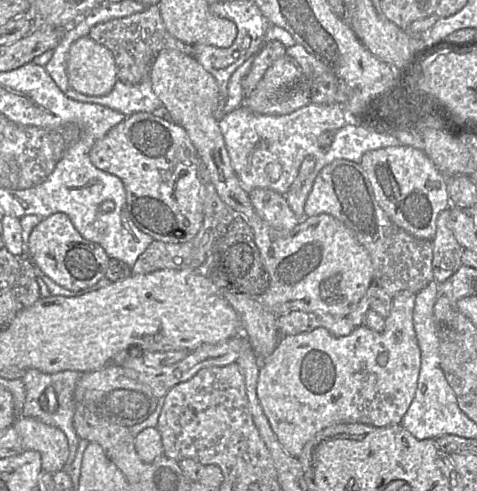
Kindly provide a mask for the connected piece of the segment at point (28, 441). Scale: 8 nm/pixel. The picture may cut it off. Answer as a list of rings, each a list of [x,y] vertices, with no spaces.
[[[24,416],[17,418],[12,426],[20,437],[23,451],[35,450],[40,453],[42,471],[53,474],[64,469],[69,446],[62,430]]]

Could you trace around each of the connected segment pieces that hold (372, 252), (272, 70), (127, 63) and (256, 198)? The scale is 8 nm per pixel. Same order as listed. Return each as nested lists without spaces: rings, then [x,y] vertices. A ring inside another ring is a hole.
[[[337,159],[323,167],[306,199],[306,217],[329,214],[342,222],[368,251],[373,267],[373,282],[390,296],[403,291],[417,294],[434,280],[433,245],[399,228],[377,203],[366,172],[359,163]]]
[[[296,43],[270,65],[256,88],[244,97],[241,106],[256,114],[289,114],[310,104],[334,103],[338,84],[337,77],[325,64]]]
[[[158,4],[146,6],[143,11],[127,17],[99,23],[90,29],[88,36],[112,52],[117,68],[117,80],[126,84],[134,85],[150,79],[152,65],[163,49],[177,50],[193,56],[192,45],[176,39],[166,30]]]
[[[257,188],[249,197],[259,217],[276,229],[292,230],[300,221],[285,196],[274,190]]]

